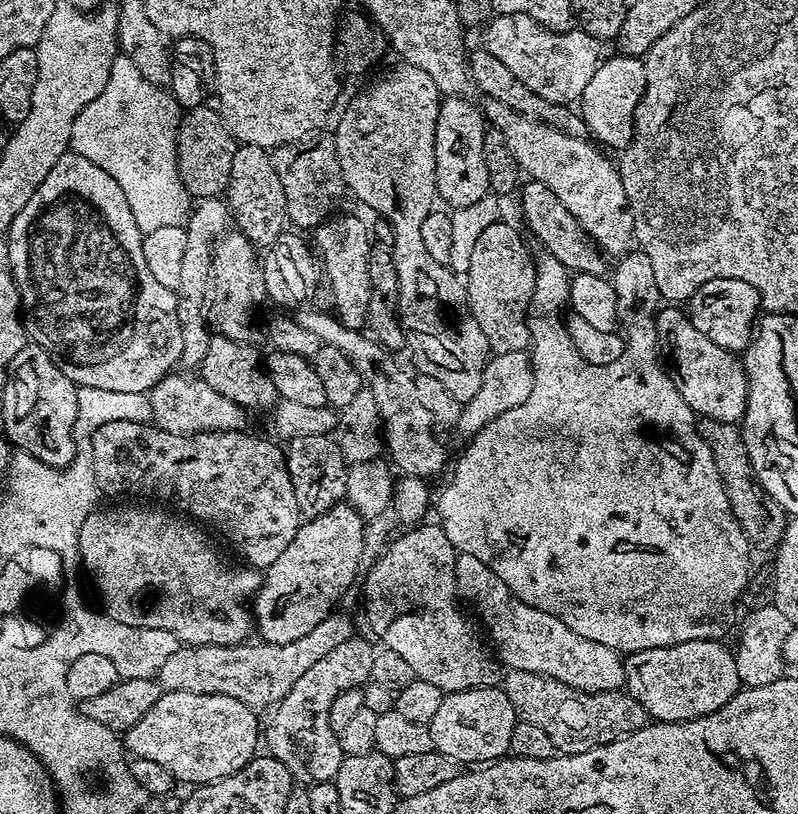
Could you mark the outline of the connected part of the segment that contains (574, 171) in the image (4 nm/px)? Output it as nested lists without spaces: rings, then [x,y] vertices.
[[[485,99],[483,103],[483,119],[503,134],[510,154],[516,159],[516,167],[525,177],[550,186],[550,190],[558,194],[562,206],[572,210],[605,245],[616,246],[614,244],[624,244],[627,240],[629,243],[633,239],[634,214],[628,205],[626,186],[622,186],[620,169],[603,156],[605,153],[595,143],[589,139],[570,138],[570,134],[562,134],[537,120],[526,120],[497,100]]]

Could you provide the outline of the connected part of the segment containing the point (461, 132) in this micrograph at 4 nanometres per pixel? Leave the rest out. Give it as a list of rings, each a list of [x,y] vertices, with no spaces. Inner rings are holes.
[[[452,94],[447,98],[441,99],[440,105],[434,113],[434,121],[436,120],[436,125],[434,125],[433,128],[431,125],[430,128],[430,136],[432,132],[432,156],[430,155],[430,160],[436,170],[436,194],[441,201],[443,199],[445,200],[445,205],[447,205],[448,208],[453,208],[454,206],[470,206],[470,202],[476,202],[478,198],[489,195],[490,192],[488,186],[488,175],[486,174],[486,166],[484,165],[484,133],[486,131],[486,124],[478,113],[477,105],[475,108],[470,101],[464,99],[468,98],[461,98],[456,94]]]

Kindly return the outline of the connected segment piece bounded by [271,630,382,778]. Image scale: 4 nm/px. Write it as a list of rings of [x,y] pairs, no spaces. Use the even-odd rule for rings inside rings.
[[[356,630],[349,631],[348,636],[338,642],[338,646],[334,646],[326,658],[322,658],[320,665],[292,685],[283,697],[284,705],[272,724],[271,751],[280,756],[282,762],[289,764],[293,773],[305,772],[308,776],[316,776],[312,778],[328,778],[344,765],[344,744],[340,741],[337,729],[328,720],[328,711],[330,706],[334,706],[334,698],[338,698],[338,694],[355,684],[372,680],[374,665],[382,649],[381,641],[373,636]]]

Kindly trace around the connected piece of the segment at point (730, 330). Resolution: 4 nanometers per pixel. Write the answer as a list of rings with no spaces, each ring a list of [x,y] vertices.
[[[710,278],[710,282],[702,282],[692,296],[687,297],[686,319],[690,330],[702,338],[702,342],[710,342],[714,350],[722,350],[726,354],[744,356],[753,347],[752,332],[748,329],[748,315],[752,307],[758,304],[754,286],[750,282],[742,282],[742,278]]]

